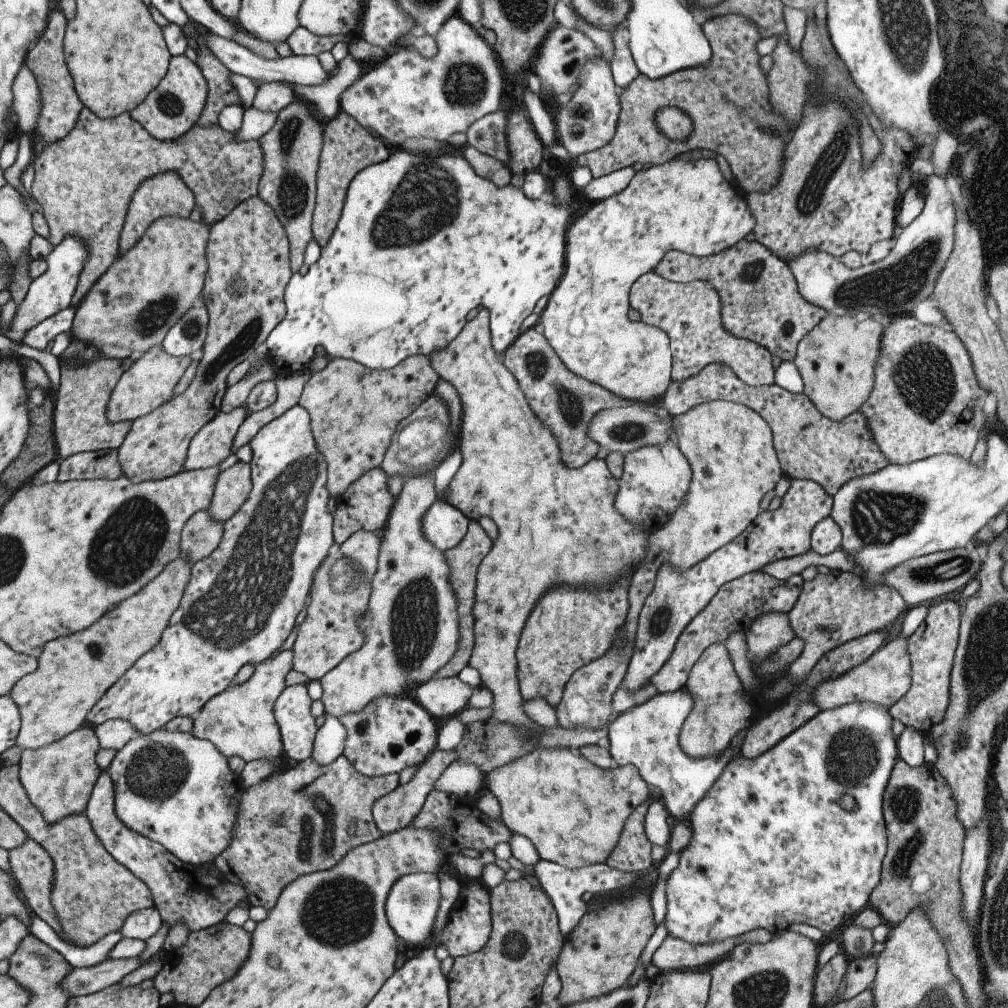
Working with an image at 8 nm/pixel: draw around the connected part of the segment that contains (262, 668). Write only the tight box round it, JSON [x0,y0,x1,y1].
[192,650,293,763]

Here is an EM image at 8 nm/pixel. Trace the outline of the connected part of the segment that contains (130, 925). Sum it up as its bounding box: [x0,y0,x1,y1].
[120,907,163,940]

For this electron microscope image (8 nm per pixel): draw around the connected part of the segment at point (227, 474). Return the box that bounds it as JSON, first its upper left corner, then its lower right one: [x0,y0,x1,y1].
[207,461,252,523]

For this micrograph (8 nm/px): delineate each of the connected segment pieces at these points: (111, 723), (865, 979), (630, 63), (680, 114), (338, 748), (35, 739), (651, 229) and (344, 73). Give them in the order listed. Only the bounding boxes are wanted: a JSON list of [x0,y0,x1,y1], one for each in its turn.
[[91,719,139,750],[842,954,877,1000],[609,24,640,90],[654,106,694,142],[311,714,347,765],[9,558,193,750],[538,157,755,414],[292,54,362,121]]

